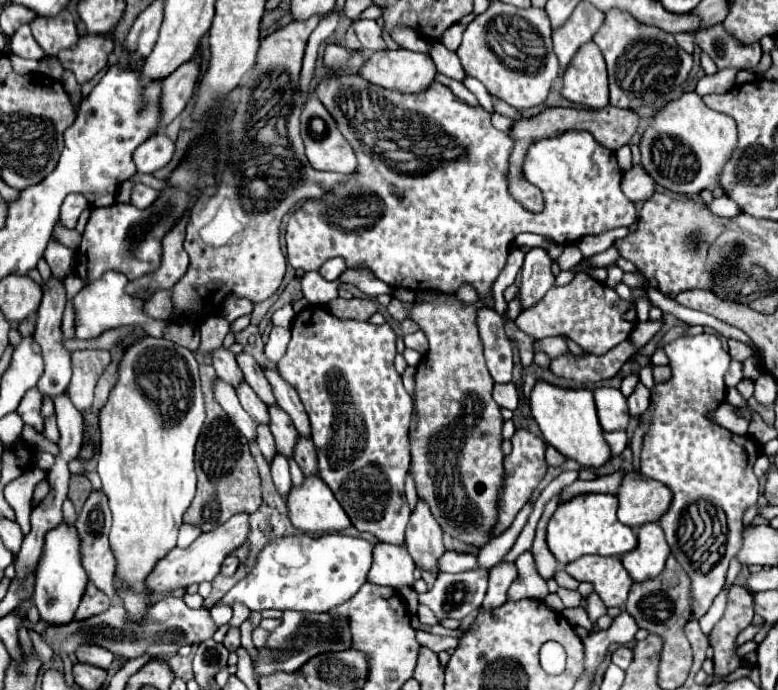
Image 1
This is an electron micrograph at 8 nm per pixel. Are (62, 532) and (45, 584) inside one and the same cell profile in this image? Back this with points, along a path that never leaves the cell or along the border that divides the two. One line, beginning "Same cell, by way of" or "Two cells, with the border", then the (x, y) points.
Same cell, by way of (57, 558)

